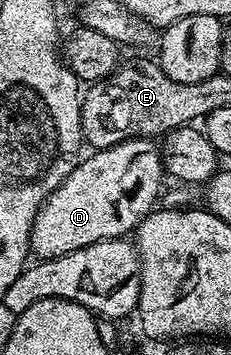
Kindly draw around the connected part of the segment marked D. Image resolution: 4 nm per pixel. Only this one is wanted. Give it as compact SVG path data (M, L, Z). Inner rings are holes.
M149 137L125 139L114 147L94 150L90 159L82 158L39 209L29 234L30 252L38 260L54 259L104 239L136 232L163 191L163 155L153 143Z

